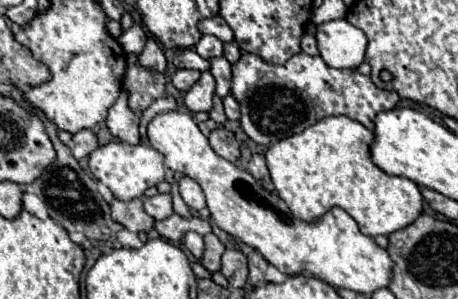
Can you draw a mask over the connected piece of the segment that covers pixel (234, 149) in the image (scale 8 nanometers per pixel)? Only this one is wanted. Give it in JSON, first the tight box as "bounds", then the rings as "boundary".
{"bounds":[208,128,240,164],"boundary":[[[218,128],[208,136],[208,140],[210,140],[212,150],[218,156],[222,156],[222,158],[226,158],[228,162],[234,162],[234,164],[240,162],[240,144],[238,144],[238,140],[232,132],[228,132],[226,128]]]}

